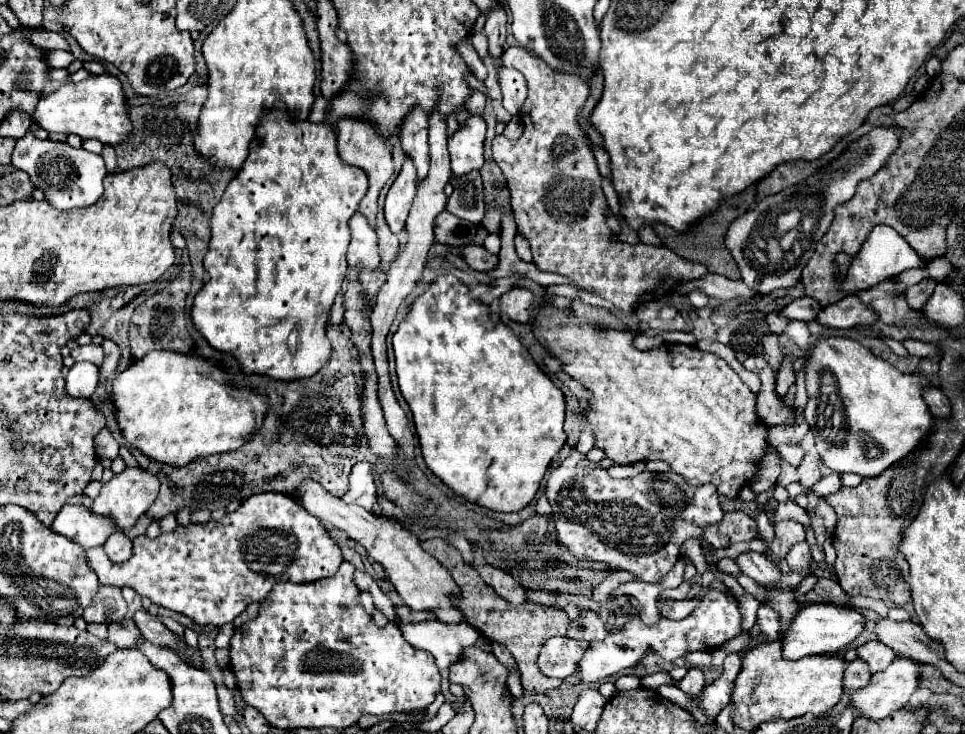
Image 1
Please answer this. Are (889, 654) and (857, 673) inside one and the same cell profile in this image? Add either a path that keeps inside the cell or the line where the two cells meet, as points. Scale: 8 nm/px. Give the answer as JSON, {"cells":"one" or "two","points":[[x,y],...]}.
{"cells":"two","points":[[858,658],[864,659],[869,664],[869,669],[872,670],[874,674]]}

